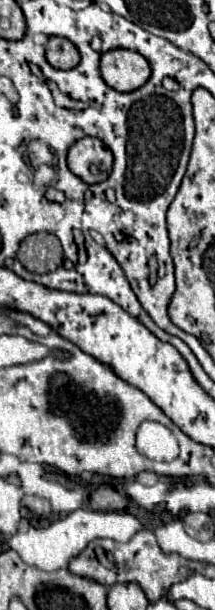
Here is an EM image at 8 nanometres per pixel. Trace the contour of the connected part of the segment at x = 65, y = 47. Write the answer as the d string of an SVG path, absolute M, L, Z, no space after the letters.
M50 37L46 41L46 59L56 69L74 69L80 63L80 53L66 37Z

